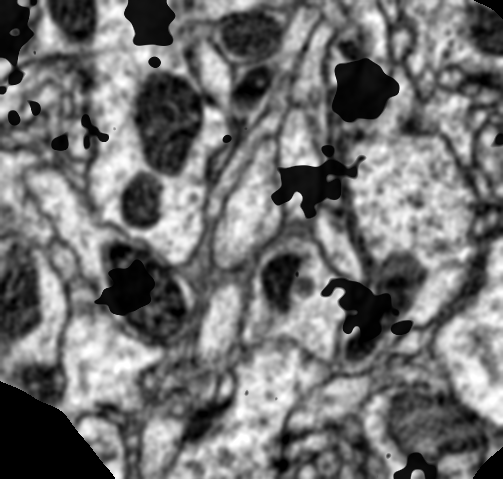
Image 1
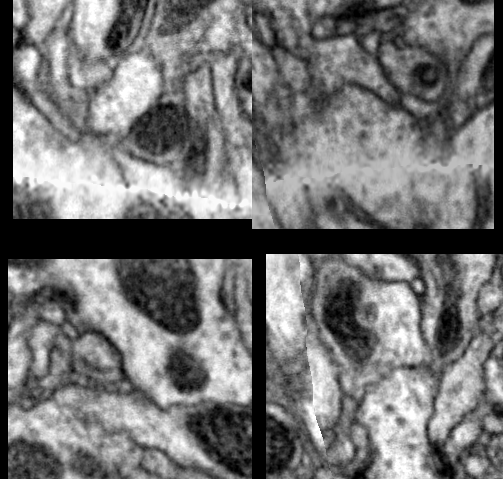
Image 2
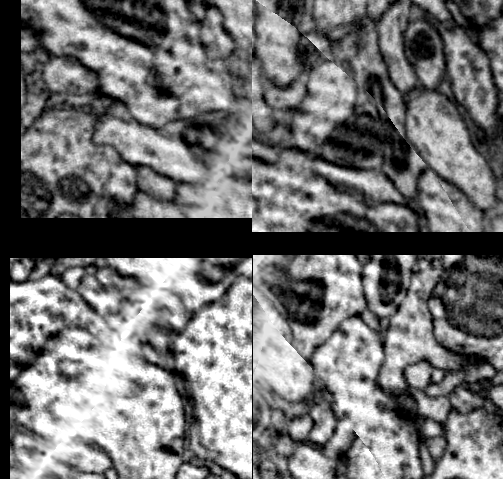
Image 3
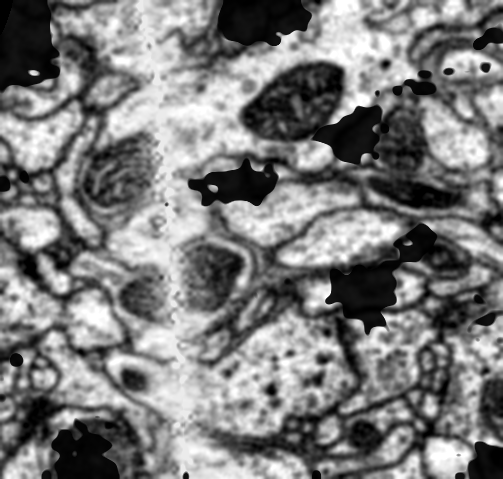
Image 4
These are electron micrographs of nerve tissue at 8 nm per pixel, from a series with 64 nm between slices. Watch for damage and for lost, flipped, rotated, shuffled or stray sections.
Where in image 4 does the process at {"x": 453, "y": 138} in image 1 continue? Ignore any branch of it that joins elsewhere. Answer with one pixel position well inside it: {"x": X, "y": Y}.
{"x": 383, "y": 347}

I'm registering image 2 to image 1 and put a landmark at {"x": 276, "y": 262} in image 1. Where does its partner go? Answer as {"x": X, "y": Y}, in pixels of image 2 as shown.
{"x": 331, "y": 307}

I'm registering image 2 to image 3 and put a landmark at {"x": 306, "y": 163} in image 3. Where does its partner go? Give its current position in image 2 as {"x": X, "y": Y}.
{"x": 105, "y": 149}

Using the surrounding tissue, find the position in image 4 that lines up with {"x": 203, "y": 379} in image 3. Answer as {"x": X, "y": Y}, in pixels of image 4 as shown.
{"x": 255, "y": 467}

